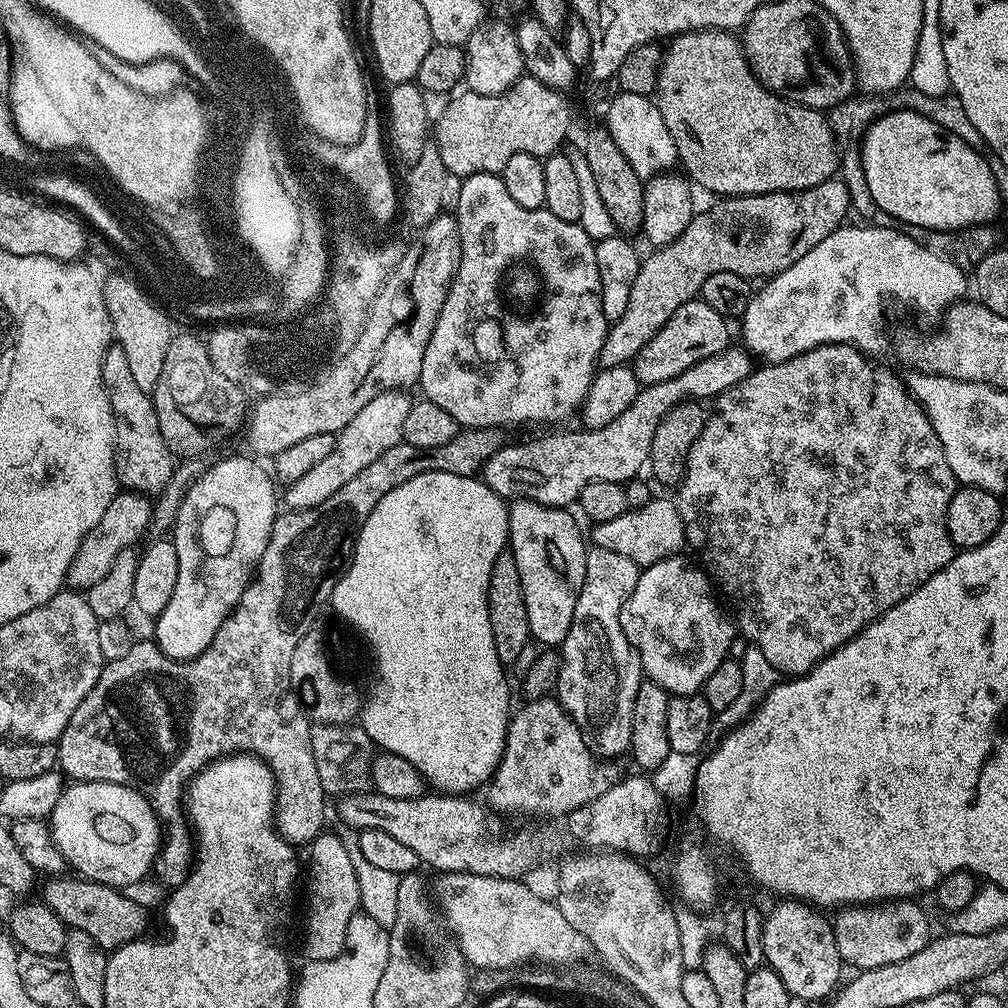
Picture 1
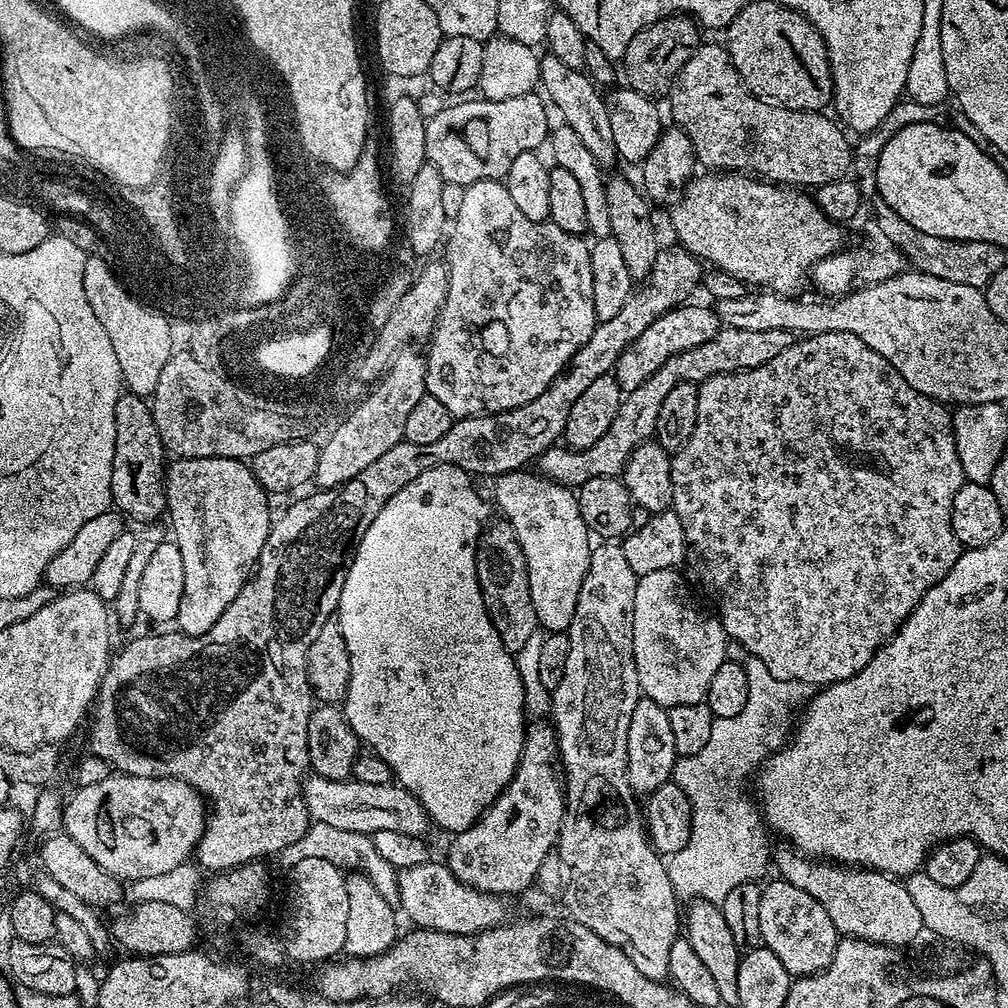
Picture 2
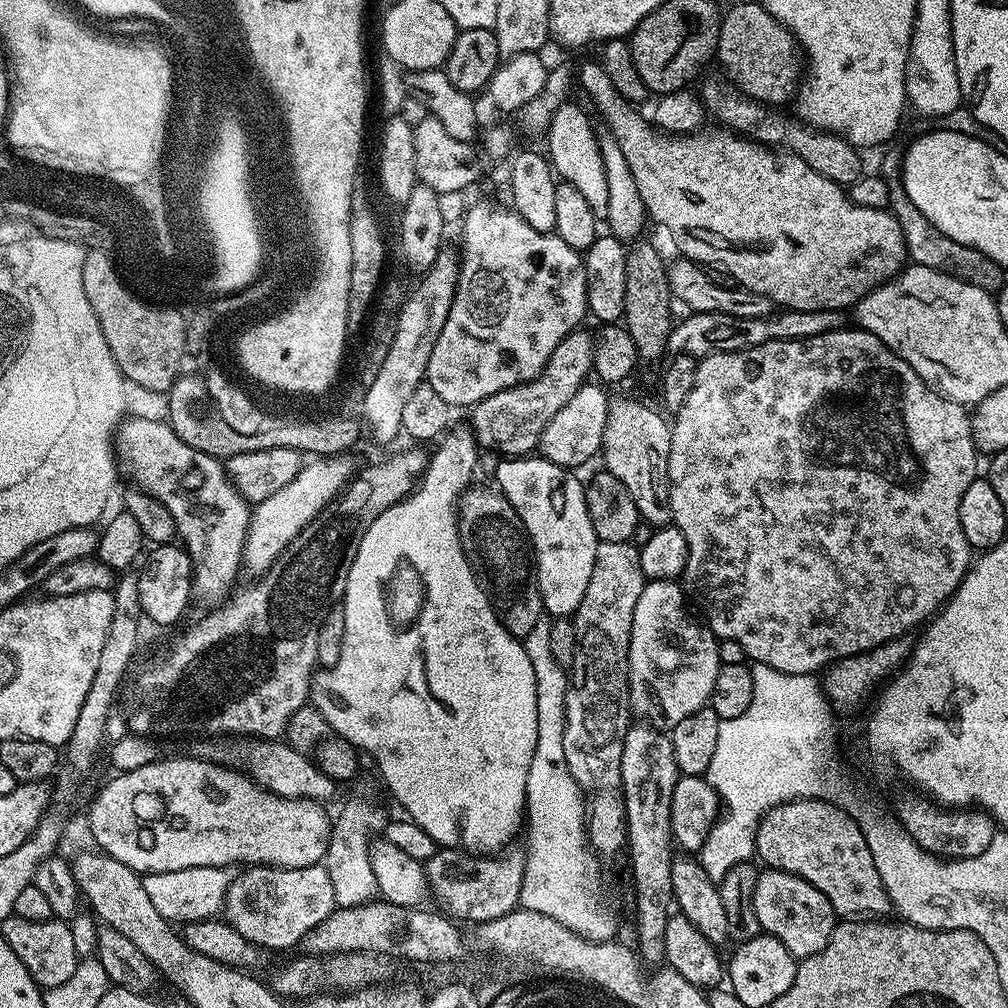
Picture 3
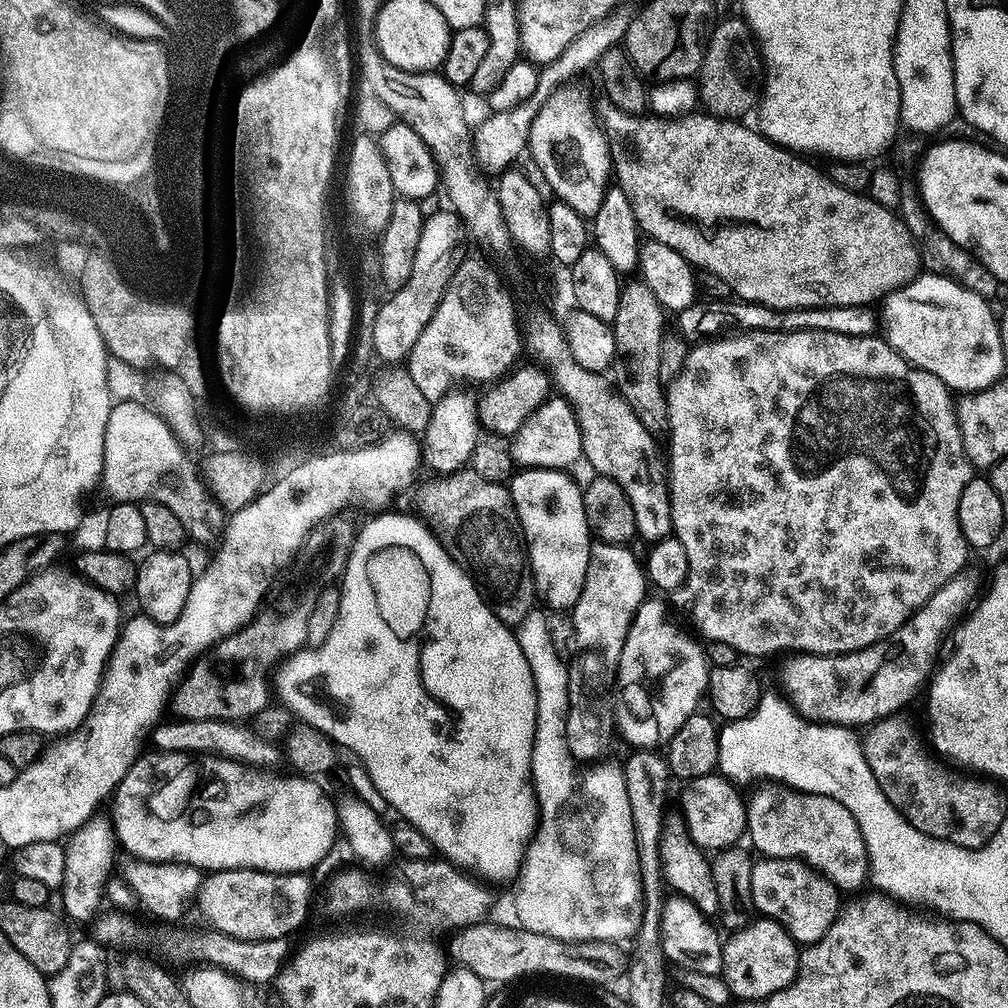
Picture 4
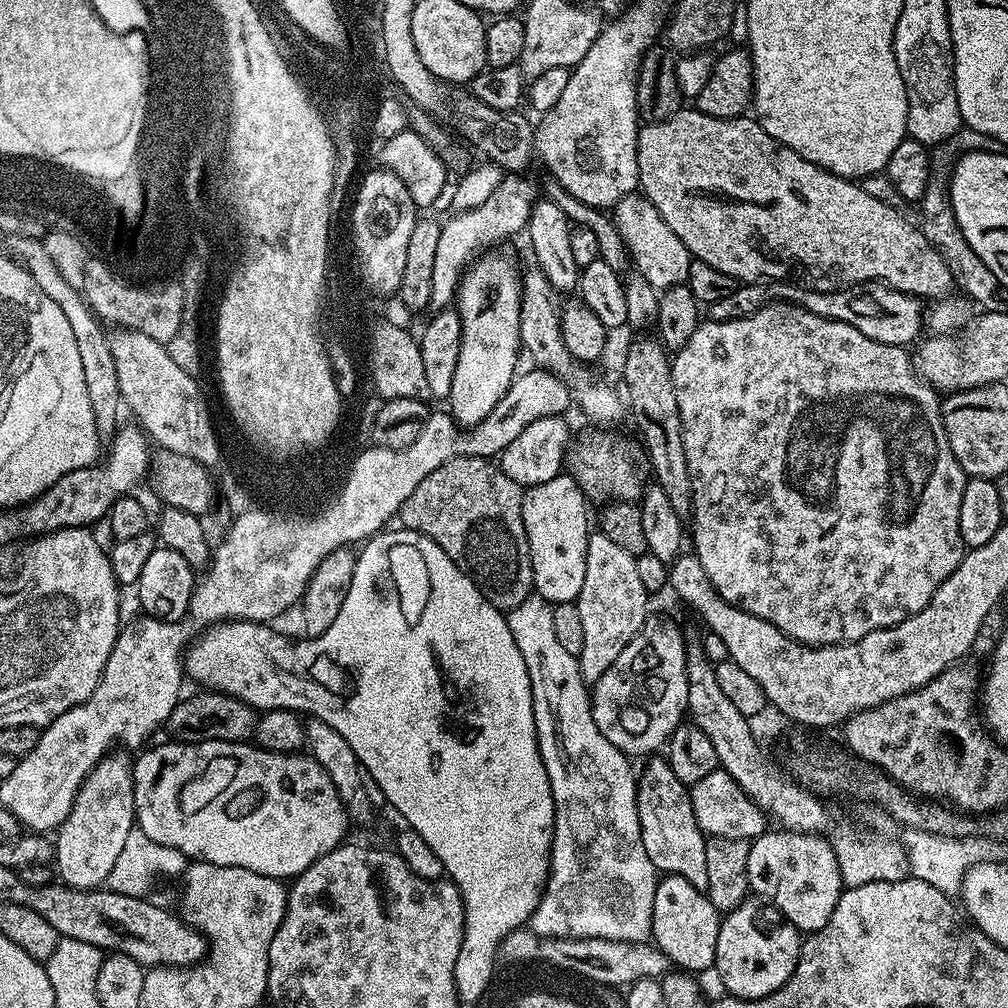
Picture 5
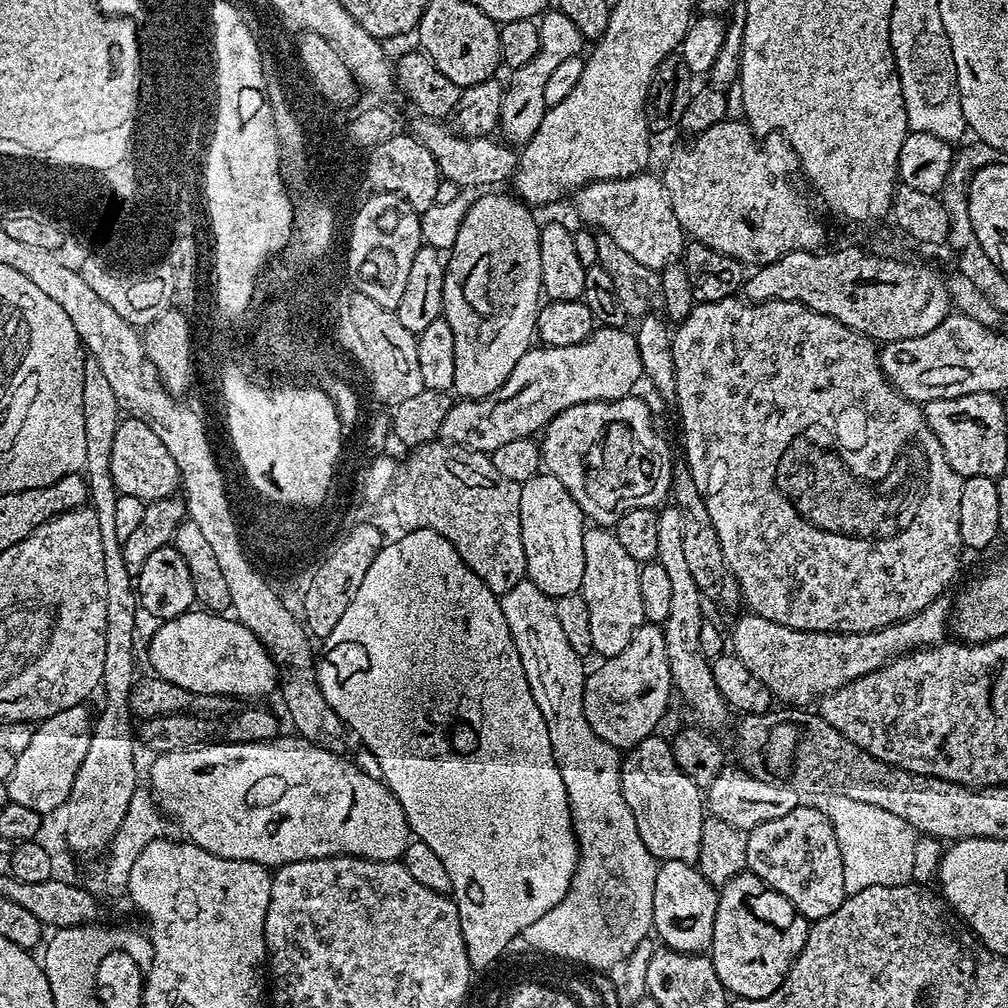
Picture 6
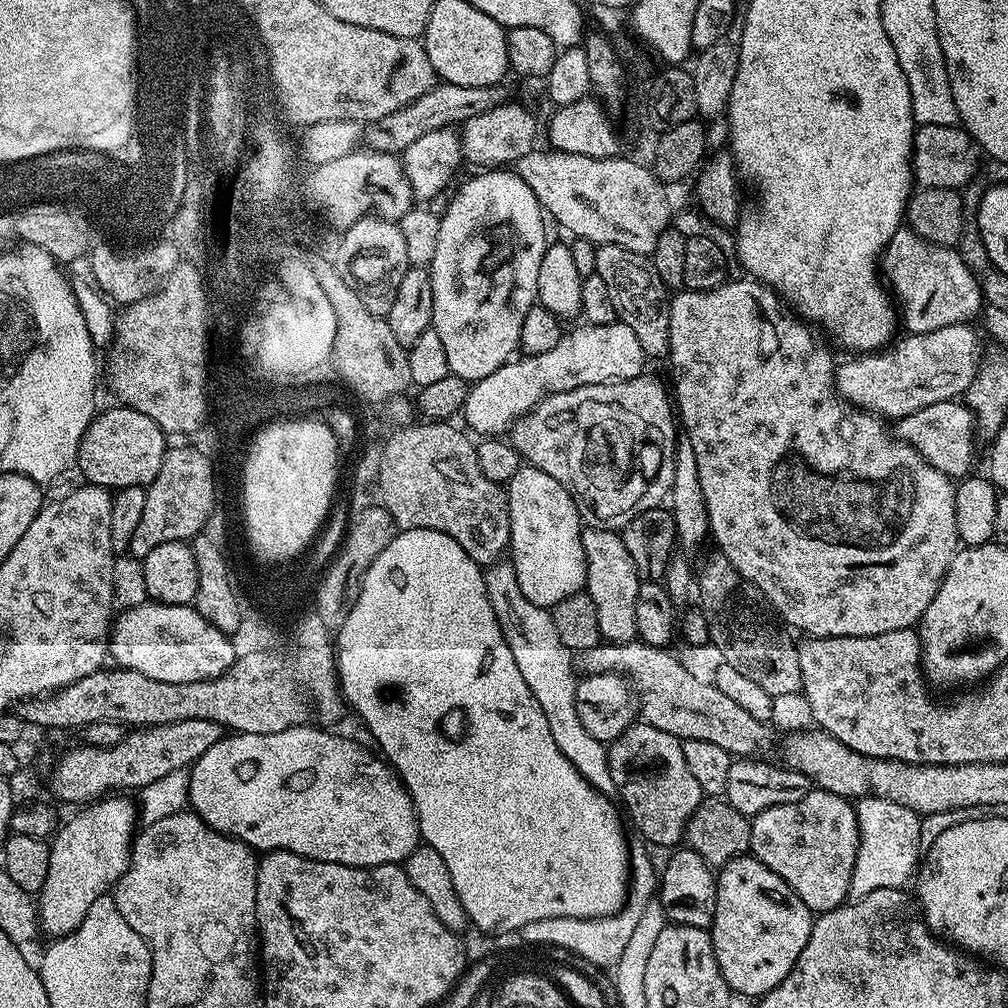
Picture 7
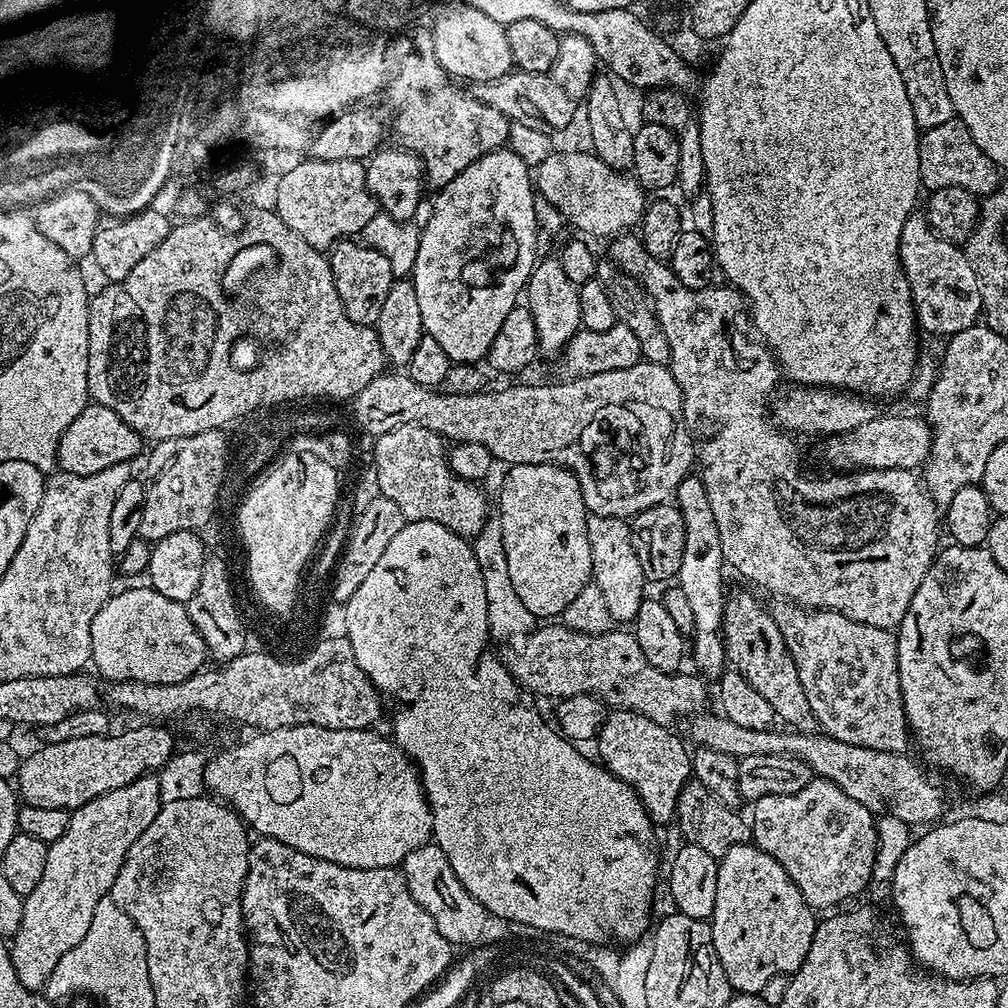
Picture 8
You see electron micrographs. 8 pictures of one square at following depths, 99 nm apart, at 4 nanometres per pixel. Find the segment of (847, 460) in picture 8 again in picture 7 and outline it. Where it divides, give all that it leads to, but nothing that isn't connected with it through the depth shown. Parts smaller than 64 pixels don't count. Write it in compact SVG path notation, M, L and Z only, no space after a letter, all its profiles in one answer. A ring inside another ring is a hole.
M956 400L934 402L934 406L922 406L922 410L914 410L914 414L899 417L895 424L895 435L914 446L914 450L934 466L934 470L950 478L963 478L973 471L978 425L967 403Z

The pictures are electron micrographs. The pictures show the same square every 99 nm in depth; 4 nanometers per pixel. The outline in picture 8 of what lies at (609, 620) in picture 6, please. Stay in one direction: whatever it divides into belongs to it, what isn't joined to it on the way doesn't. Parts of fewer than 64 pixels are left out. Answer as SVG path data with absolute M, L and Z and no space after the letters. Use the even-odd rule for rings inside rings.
M589 515L586 522L586 534L590 538L590 562L592 580L606 594L606 606L610 609L613 621L635 621L638 606L646 598L646 581L638 554L634 554L632 530L627 519L618 516Z

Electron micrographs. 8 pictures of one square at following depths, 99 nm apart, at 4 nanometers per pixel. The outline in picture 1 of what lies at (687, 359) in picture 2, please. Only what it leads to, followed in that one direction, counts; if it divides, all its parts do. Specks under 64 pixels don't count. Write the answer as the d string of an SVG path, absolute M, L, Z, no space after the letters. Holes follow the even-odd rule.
M729 346L718 354L711 356L710 358L704 358L702 362L698 362L690 368L690 370L684 370L682 374L678 374L678 378L670 378L667 382L658 382L657 384L650 384L641 387L640 393L634 398L634 402L630 402L629 408L626 409L622 414L618 414L618 418L614 418L614 422L609 422L606 426L601 428L584 428L579 430L580 432L556 432L560 430L552 430L549 436L544 436L541 440L528 440L525 444L512 444L512 442L505 443L504 447L500 448L495 452L490 459L484 463L482 469L482 479L486 486L490 486L490 490L494 490L494 494L503 496L505 501L511 502L513 500L533 500L538 502L542 506L550 506L551 508L568 508L569 506L575 505L579 501L582 490L586 490L586 486L590 486L590 482L618 482L619 484L627 484L630 480L635 480L641 475L643 468L645 471L646 465L648 464L648 455L652 449L652 443L654 442L654 430L658 430L658 422L662 422L662 418L666 418L666 414L670 410L674 410L674 406L678 406L682 402L687 400L695 400L697 402L708 402L713 398L722 395L722 393L728 389L734 387L738 382L745 380L754 370L754 360L750 355L747 348L743 346Z

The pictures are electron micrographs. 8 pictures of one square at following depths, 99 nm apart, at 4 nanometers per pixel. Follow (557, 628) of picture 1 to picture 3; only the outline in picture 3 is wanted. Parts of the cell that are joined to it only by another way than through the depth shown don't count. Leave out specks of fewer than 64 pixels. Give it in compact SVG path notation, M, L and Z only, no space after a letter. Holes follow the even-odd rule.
M529 454L519 458L500 458L497 461L495 487L500 495L508 499L510 506L518 514L530 541L544 612L552 618L575 617L578 606L582 602L582 594L586 594L590 573L594 571L594 554L598 543L594 526L590 526L590 514L586 510L584 484L569 469L545 460L539 454Z

